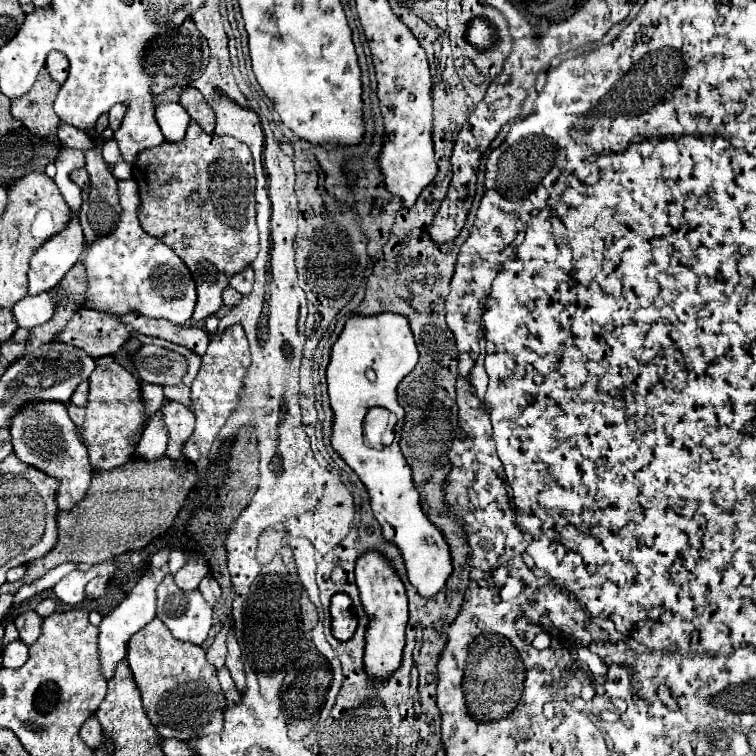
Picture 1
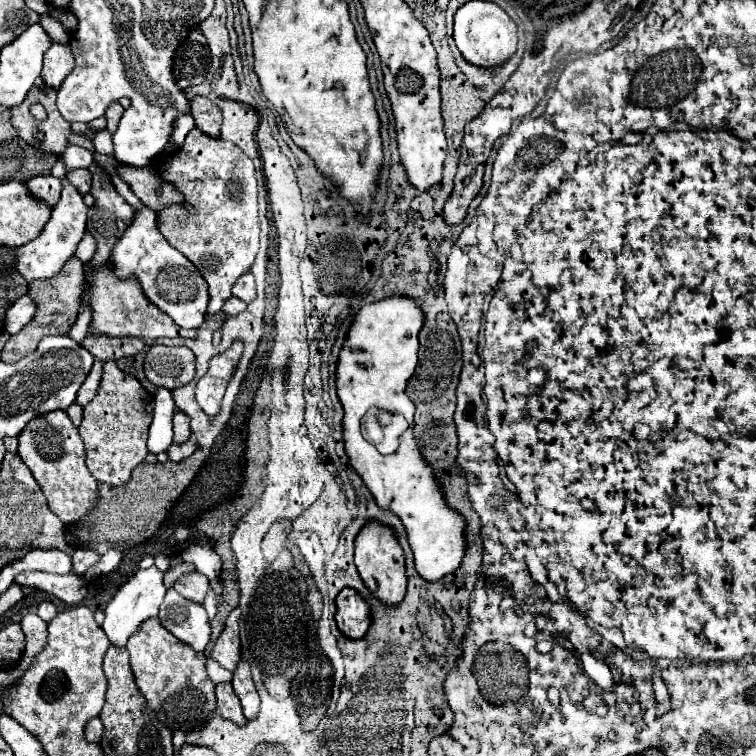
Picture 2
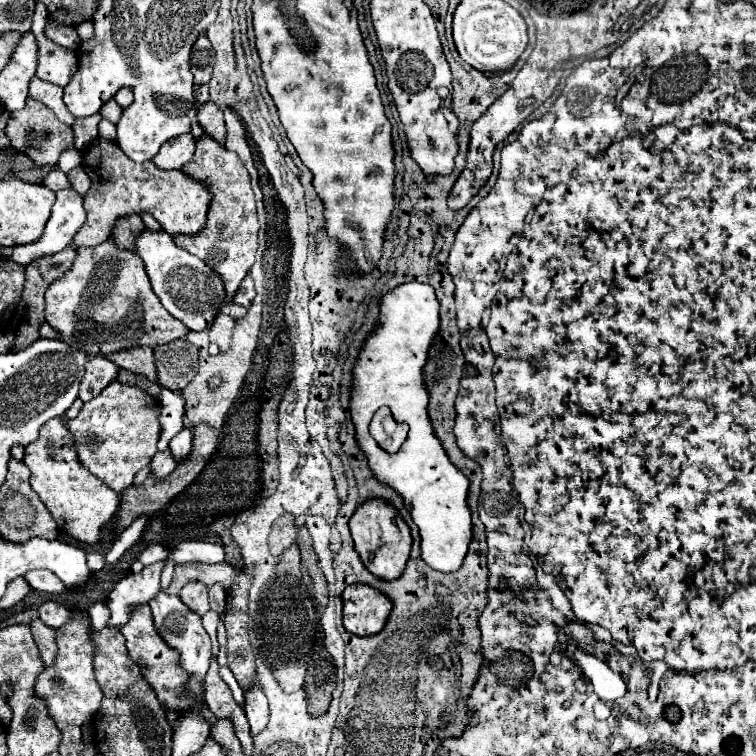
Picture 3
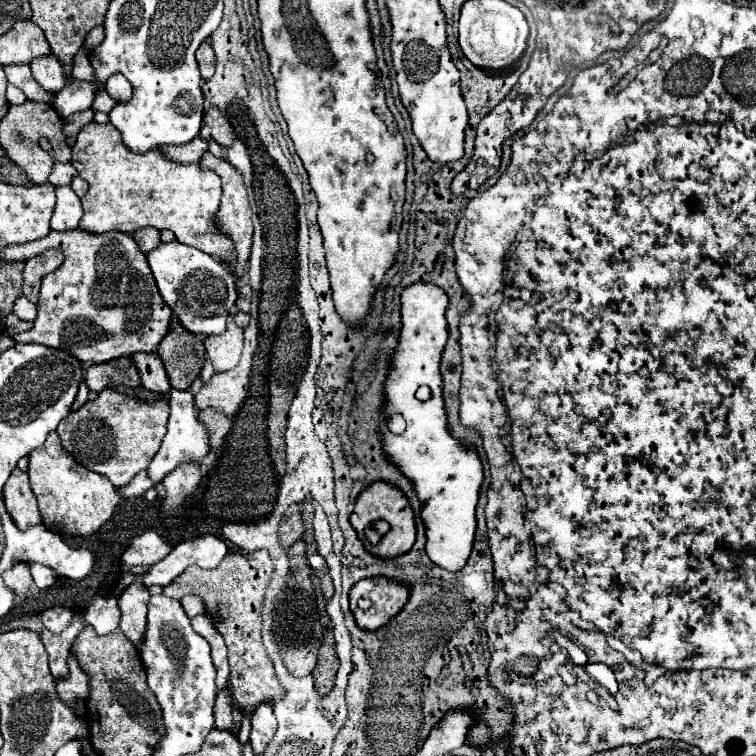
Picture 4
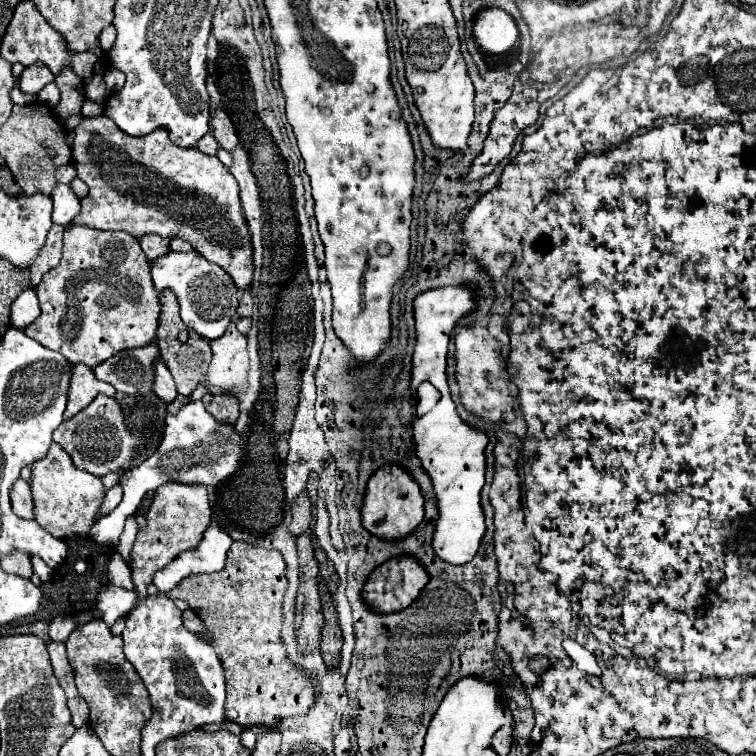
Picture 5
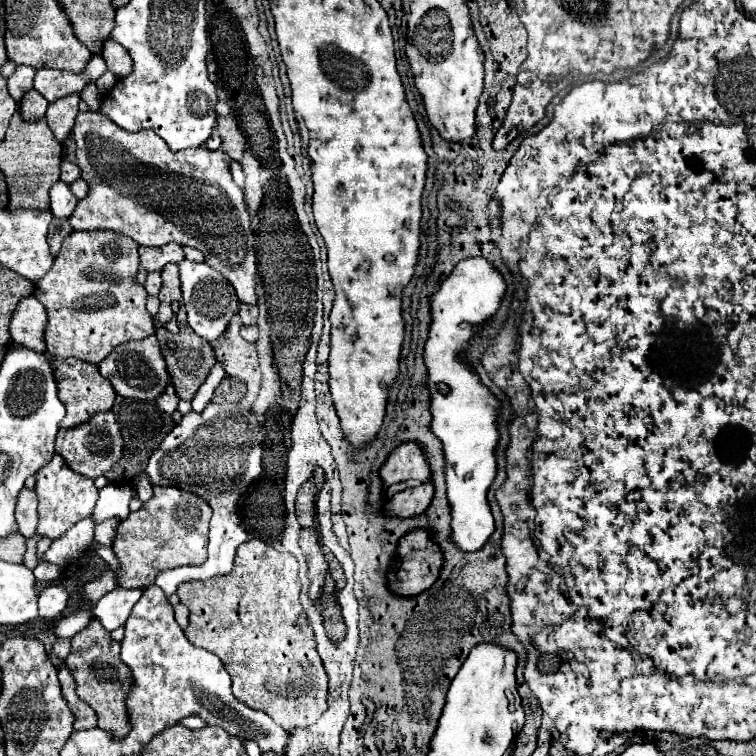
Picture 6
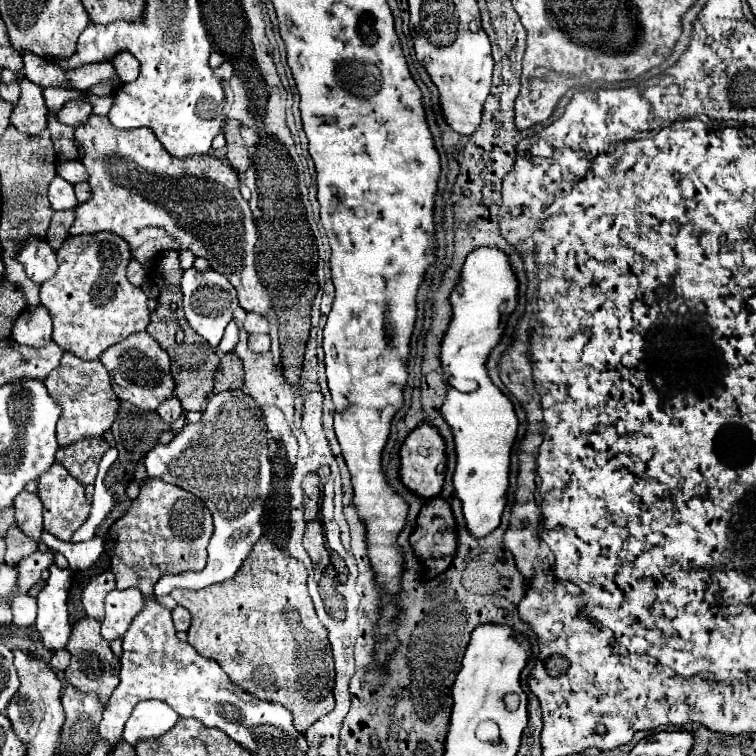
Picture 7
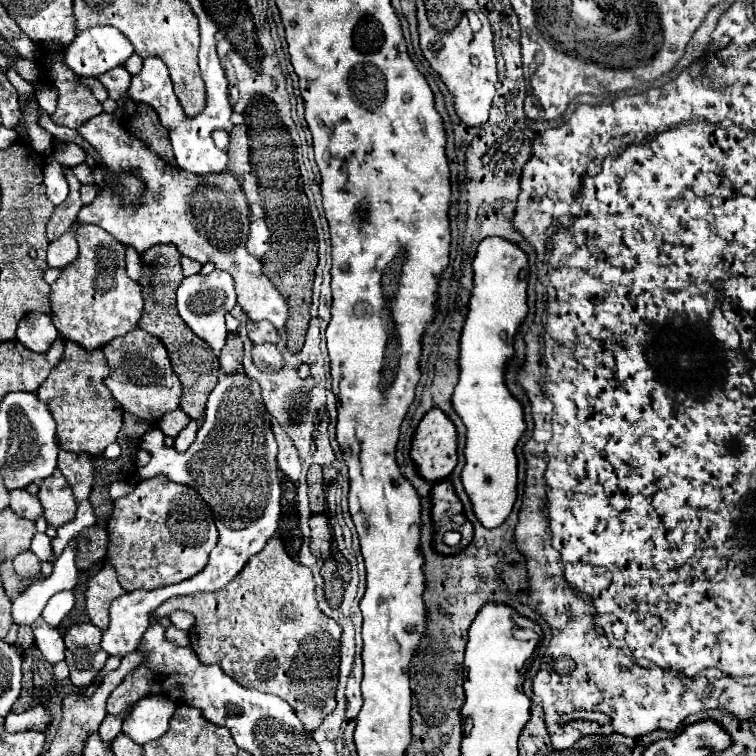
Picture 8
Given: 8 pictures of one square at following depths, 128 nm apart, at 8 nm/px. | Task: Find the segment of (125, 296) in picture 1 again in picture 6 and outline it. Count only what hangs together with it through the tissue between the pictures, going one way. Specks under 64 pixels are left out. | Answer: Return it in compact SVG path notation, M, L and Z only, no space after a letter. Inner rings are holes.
M184 258L182 262L178 262L178 270L180 270L182 296L184 296L184 306L188 314L188 324L204 340L208 342L218 340L224 334L226 326L230 324L230 318L238 312L240 300L234 292L234 286L220 272L210 268L206 262L190 262ZM154 271L147 274L144 288L148 290L148 295L157 296L162 285L161 272Z

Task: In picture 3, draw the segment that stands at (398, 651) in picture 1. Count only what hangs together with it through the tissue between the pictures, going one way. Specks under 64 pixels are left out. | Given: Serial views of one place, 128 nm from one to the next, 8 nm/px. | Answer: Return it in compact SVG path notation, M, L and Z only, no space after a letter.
M366 500L352 516L350 530L354 538L354 548L360 554L362 564L380 580L398 580L404 574L406 560L412 546L410 528L402 520L402 516L384 500Z

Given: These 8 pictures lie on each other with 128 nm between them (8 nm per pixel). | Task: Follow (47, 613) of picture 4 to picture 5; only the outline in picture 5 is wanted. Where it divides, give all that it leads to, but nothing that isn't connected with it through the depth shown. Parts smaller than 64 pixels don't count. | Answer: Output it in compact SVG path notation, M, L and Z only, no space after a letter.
M54 616L48 624L48 630L50 630L50 640L56 640L56 642L66 642L68 640L68 634L72 630L76 630L78 622L72 618L72 616Z

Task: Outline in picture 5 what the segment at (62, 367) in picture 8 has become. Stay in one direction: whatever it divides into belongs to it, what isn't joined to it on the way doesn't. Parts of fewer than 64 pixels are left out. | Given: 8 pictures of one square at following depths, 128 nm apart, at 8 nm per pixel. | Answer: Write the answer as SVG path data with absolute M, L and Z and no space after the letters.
M76 364L74 374L72 374L72 384L70 384L70 394L68 394L68 406L64 410L64 418L72 418L86 404L90 404L98 394L114 396L116 390L112 388L112 384L96 380L94 370L88 368L86 364Z

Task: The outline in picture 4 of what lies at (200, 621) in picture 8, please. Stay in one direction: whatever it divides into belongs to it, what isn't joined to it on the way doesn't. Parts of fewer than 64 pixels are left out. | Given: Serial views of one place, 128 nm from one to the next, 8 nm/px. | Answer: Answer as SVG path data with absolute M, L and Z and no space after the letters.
M258 550L252 554L226 554L226 558L216 568L204 570L198 566L190 566L176 580L172 580L172 584L164 588L164 594L170 598L182 598L184 594L202 596L206 600L208 616L214 620L216 630L224 636L224 642L228 646L228 662L230 662L230 688L224 690L214 704L216 728L224 732L236 734L230 700L236 702L238 710L246 710L246 714L252 716L252 708L260 704L260 700L270 702L276 696L284 694L284 690L280 688L274 676L272 662L266 656L260 638L262 598L272 572L274 572L272 558L266 550Z

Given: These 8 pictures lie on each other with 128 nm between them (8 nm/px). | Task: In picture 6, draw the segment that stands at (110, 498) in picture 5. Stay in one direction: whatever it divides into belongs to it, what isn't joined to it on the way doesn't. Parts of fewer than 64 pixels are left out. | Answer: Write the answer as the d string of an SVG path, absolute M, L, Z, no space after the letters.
M92 516L80 520L78 524L74 524L70 530L64 532L64 536L56 538L50 548L46 550L46 560L54 562L58 566L66 566L72 560L76 560L80 556L80 552L84 548L90 546L92 538L94 538L94 520Z

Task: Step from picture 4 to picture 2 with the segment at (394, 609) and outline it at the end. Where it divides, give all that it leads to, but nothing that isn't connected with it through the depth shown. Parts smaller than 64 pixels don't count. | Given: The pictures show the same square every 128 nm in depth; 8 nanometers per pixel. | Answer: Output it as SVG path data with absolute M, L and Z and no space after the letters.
M352 588L336 596L336 624L346 638L360 638L368 630L368 604Z

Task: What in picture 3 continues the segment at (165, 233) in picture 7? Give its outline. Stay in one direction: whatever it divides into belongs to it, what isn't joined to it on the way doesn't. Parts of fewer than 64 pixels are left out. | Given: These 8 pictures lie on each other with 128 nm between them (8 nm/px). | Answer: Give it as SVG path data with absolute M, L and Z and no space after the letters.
M94 140L82 152L82 168L92 178L90 192L83 197L83 206L86 208L86 222L80 232L74 236L74 248L92 248L102 244L112 232L112 224L116 218L126 214L142 214L150 212L160 226L168 234L196 234L206 224L208 214L208 200L210 194L206 192L204 184L196 180L188 180L180 170L160 170L152 162L136 164L116 148L116 142L110 140Z

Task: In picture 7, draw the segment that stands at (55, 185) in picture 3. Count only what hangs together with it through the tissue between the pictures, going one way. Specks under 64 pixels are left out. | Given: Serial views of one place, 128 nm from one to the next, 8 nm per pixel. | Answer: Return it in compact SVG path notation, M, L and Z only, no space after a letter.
M76 160L58 162L58 176L62 176L70 184L78 184L78 182L86 182L88 180L84 164L76 162Z

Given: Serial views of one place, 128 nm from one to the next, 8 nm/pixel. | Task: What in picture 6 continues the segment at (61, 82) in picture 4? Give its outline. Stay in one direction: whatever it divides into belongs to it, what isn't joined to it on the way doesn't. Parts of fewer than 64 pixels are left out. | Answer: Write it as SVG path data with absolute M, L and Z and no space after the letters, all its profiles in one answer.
M18 66L16 72L8 78L8 92L10 92L10 96L16 102L20 102L22 96L28 90L32 90L34 76L36 76L36 68L32 68L32 66Z

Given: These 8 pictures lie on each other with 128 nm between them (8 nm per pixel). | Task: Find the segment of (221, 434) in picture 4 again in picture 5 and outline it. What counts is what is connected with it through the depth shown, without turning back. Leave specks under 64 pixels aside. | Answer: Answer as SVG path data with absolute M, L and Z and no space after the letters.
M214 394L214 398L208 402L206 410L208 410L218 422L224 422L224 424L230 424L230 426L236 424L238 414L240 414L236 400L232 400L232 396L224 396L224 394Z

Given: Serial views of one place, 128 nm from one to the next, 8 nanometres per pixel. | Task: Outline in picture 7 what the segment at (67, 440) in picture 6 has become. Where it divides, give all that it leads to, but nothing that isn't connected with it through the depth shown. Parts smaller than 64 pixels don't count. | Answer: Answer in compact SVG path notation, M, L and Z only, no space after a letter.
M96 436L88 440L84 438L74 444L58 448L56 462L60 462L84 486L90 486L94 484L98 464L108 448L110 448L110 442L104 436Z

